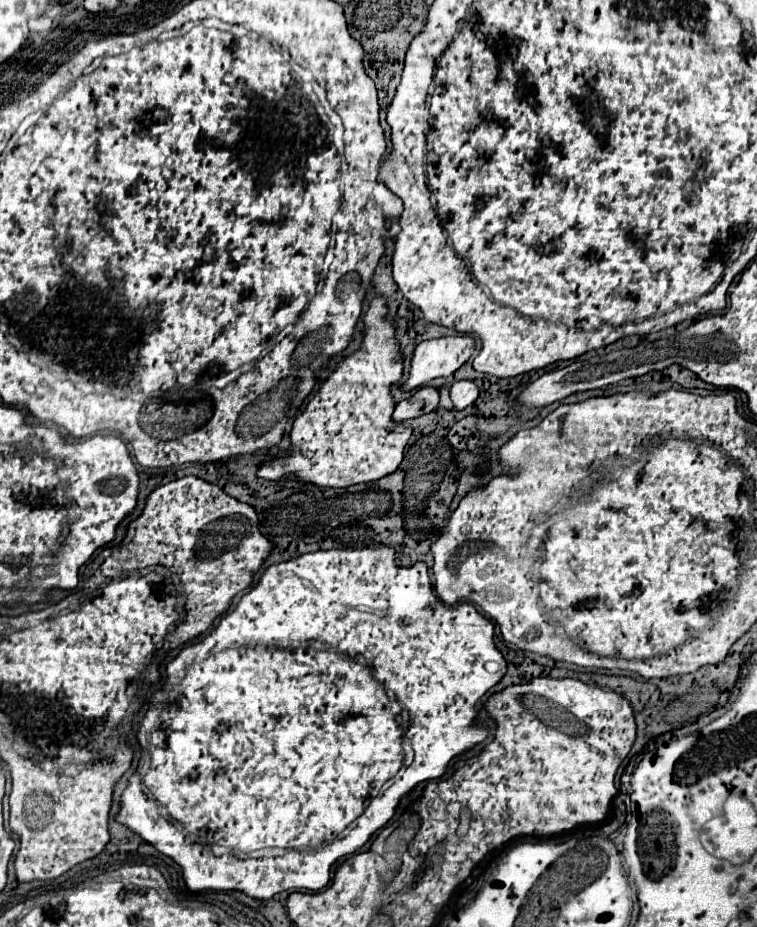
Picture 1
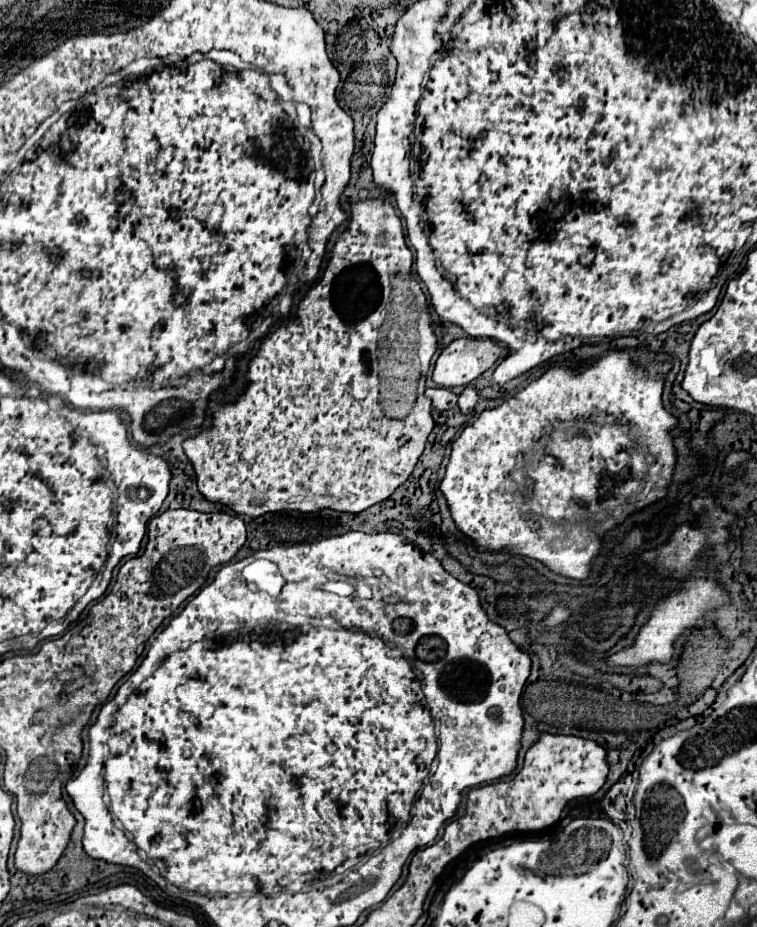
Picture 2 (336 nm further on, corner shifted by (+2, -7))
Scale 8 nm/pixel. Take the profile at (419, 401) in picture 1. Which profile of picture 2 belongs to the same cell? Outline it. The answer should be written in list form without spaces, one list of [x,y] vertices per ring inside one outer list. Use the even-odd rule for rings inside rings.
[[[426,388],[426,398],[432,400],[432,408],[444,412],[444,410],[452,410],[456,406],[458,396],[446,388]]]

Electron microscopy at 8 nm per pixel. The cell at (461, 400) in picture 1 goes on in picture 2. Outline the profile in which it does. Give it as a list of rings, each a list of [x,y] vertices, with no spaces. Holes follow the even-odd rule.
[[[466,386],[464,392],[458,396],[458,408],[462,410],[462,414],[470,414],[474,410],[474,406],[476,406],[476,400],[478,400],[476,390]]]

